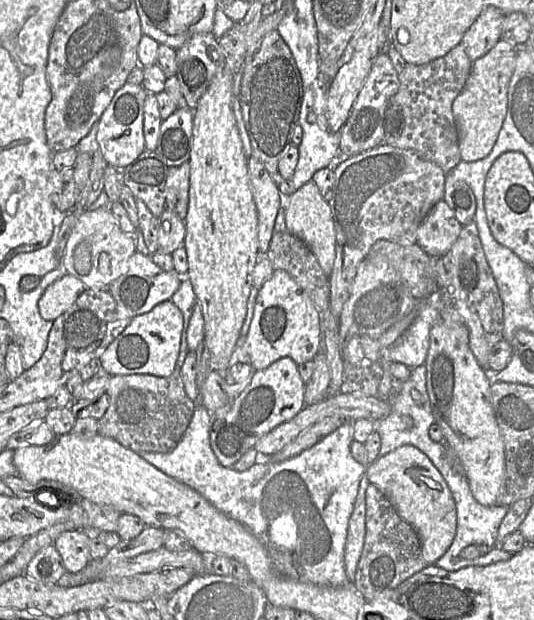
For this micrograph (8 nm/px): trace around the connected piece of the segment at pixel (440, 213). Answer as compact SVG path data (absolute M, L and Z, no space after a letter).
M445 201L437 202L417 231L417 242L431 258L440 258L457 240L462 225Z

